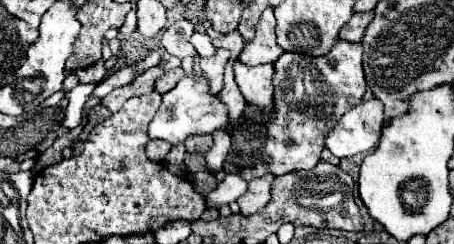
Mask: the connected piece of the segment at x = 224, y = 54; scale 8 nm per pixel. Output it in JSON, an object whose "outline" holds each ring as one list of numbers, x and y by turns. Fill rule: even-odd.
{"outline":[[217,49,213,57,199,61,203,73,211,81,211,85,209,85,211,93,219,93,223,89,223,69,225,69,227,59,229,59,229,51,227,49]]}

